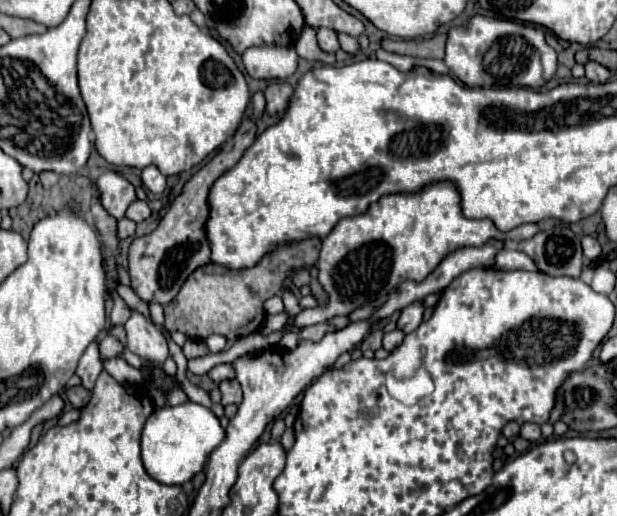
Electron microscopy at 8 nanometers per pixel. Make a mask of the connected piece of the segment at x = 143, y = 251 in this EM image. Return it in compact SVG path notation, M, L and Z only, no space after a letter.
M252 118L244 120L238 128L238 132L224 144L222 152L210 160L182 190L182 194L172 202L164 218L160 220L158 228L150 234L132 240L130 252L128 252L128 272L132 278L132 290L146 302L158 302L168 304L178 294L184 280L200 266L210 264L210 242L206 238L206 220L210 214L208 206L208 192L210 186L220 178L224 172L234 168L246 148L252 146L256 138L256 124Z

